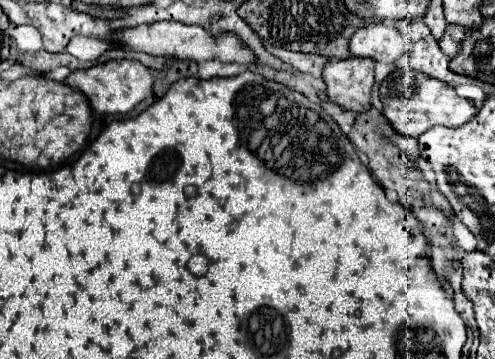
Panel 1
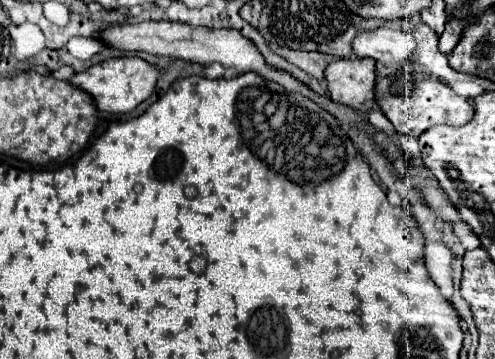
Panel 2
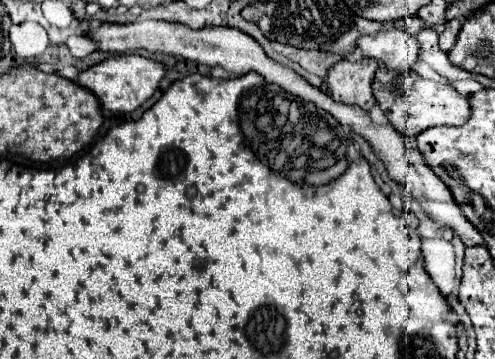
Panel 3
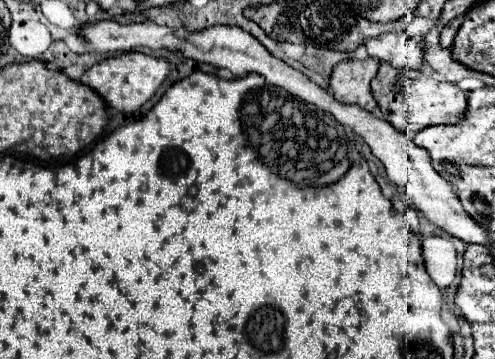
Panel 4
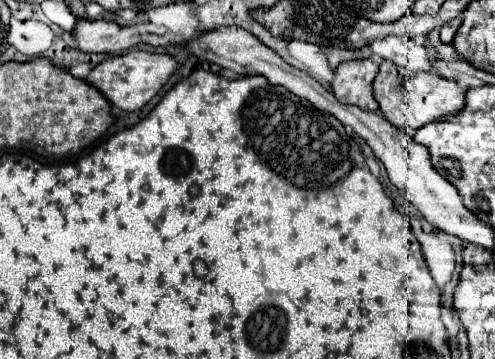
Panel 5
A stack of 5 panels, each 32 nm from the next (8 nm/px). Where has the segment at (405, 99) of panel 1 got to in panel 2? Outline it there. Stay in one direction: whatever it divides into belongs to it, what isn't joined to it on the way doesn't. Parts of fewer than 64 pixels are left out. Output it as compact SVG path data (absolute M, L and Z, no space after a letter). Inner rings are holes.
M398 70L390 76L376 80L376 94L380 100L380 108L384 116L394 124L394 128L402 134L418 138L430 126L446 124L446 126L464 126L474 116L474 106L462 96L458 96L448 84L424 76L416 76L416 72Z

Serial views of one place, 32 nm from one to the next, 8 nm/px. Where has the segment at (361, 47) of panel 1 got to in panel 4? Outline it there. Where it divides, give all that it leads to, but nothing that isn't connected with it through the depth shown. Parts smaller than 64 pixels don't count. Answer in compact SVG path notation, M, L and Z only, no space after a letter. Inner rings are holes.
M386 32L384 36L364 40L368 56L388 62L394 68L416 70L424 60L424 50L406 32Z

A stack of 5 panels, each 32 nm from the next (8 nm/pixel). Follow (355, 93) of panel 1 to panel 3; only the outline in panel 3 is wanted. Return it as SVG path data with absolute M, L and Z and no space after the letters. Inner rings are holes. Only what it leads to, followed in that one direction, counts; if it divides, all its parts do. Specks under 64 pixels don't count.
M362 58L358 62L340 60L328 68L328 90L336 102L360 106L370 112L376 104L372 94L372 80L378 70L378 62L372 58Z

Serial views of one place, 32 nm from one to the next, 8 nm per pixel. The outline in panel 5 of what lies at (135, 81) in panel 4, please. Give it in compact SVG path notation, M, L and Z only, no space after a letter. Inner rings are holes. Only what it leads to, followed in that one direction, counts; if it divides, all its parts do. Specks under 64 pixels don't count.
M130 50L122 56L108 58L98 66L94 66L90 74L84 78L84 82L92 84L112 106L124 112L134 112L134 110L140 110L146 102L150 102L156 96L156 92L174 74L174 70L176 70L176 60L170 58L168 54L150 54L144 50Z

